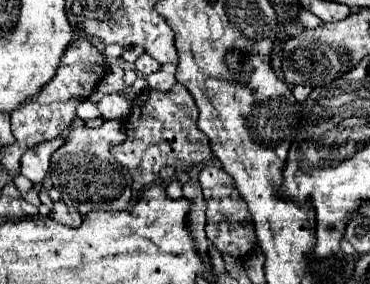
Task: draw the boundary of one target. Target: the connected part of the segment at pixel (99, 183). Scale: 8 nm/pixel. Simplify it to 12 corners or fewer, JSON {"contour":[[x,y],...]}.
{"contour":[[118,121],[74,127],[50,177],[66,205],[126,209],[132,179],[110,147]]}

